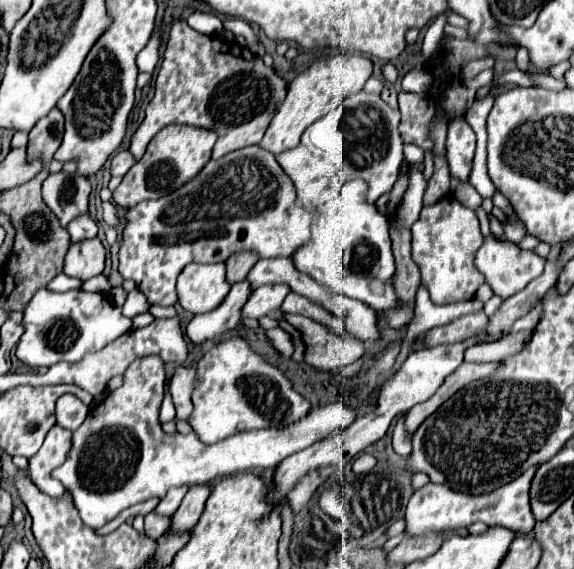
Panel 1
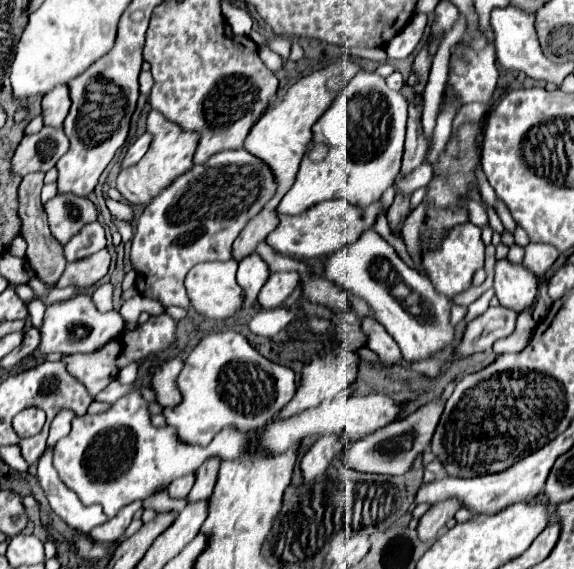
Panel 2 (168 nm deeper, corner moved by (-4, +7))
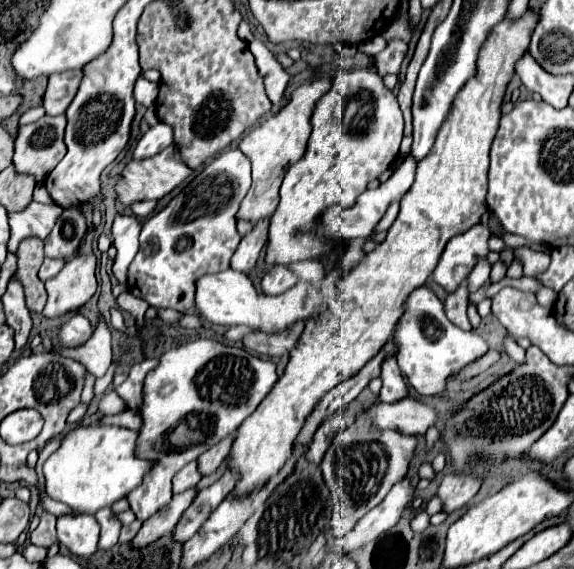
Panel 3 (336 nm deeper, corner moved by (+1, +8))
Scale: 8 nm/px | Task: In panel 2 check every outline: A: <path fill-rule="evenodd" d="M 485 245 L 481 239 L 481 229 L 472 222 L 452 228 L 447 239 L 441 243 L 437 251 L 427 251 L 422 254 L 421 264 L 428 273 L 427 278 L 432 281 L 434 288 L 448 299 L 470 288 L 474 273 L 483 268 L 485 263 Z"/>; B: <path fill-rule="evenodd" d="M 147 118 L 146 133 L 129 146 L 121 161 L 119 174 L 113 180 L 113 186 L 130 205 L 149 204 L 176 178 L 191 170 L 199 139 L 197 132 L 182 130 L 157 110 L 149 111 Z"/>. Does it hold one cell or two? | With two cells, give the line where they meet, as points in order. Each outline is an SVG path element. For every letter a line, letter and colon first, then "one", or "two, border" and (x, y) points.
A: one
B: two, border (147, 131), (152, 137), (148, 149), (138, 161), (121, 169)

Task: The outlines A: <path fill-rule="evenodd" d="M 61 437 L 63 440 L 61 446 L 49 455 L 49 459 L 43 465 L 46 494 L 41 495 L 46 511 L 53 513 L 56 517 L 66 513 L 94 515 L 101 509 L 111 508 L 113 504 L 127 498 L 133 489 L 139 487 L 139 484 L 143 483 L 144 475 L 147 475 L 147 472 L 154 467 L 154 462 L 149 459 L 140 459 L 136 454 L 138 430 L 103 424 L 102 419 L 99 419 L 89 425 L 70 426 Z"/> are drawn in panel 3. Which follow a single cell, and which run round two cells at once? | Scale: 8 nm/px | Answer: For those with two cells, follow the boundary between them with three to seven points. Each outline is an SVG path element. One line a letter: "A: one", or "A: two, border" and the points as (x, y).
A: two, border (46, 493), (61, 502), (76, 512)

